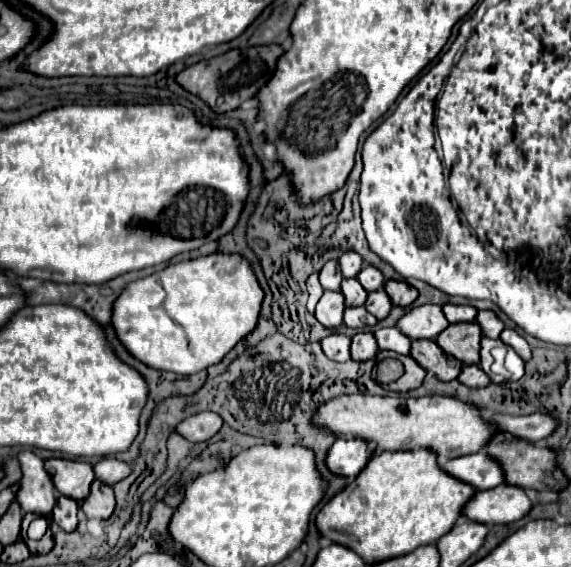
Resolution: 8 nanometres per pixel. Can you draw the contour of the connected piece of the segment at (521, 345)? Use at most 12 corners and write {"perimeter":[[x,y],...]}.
{"perimeter":[[504,329],[500,339],[514,347],[524,361],[532,359],[532,349],[514,329]]}

